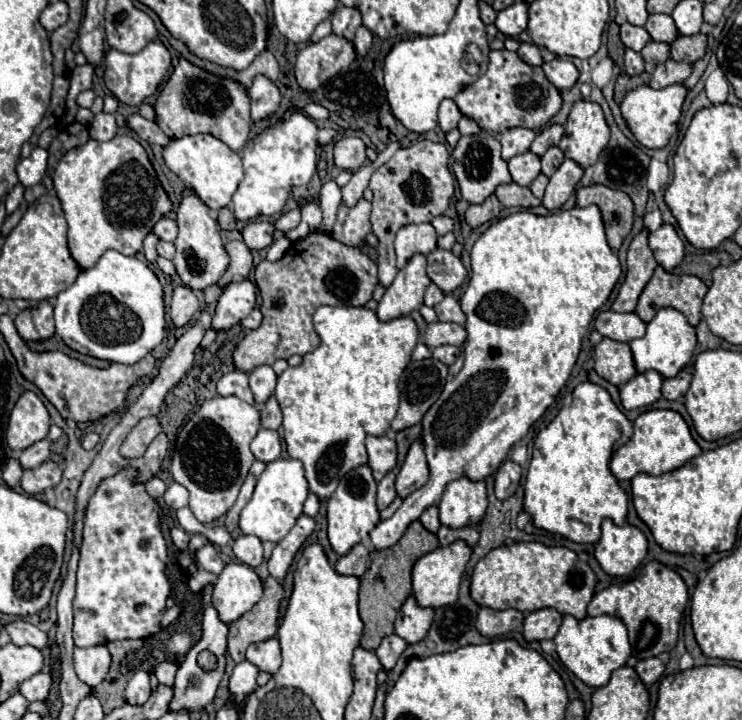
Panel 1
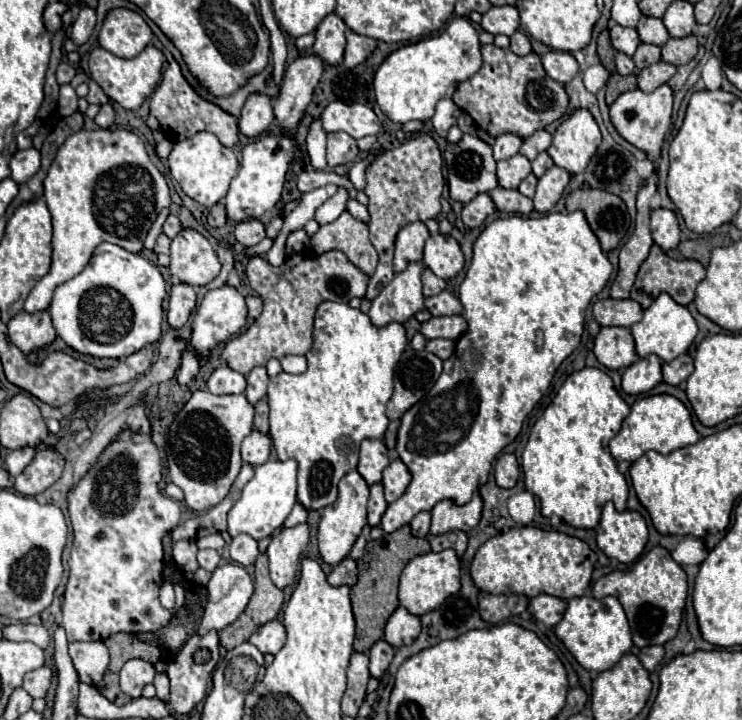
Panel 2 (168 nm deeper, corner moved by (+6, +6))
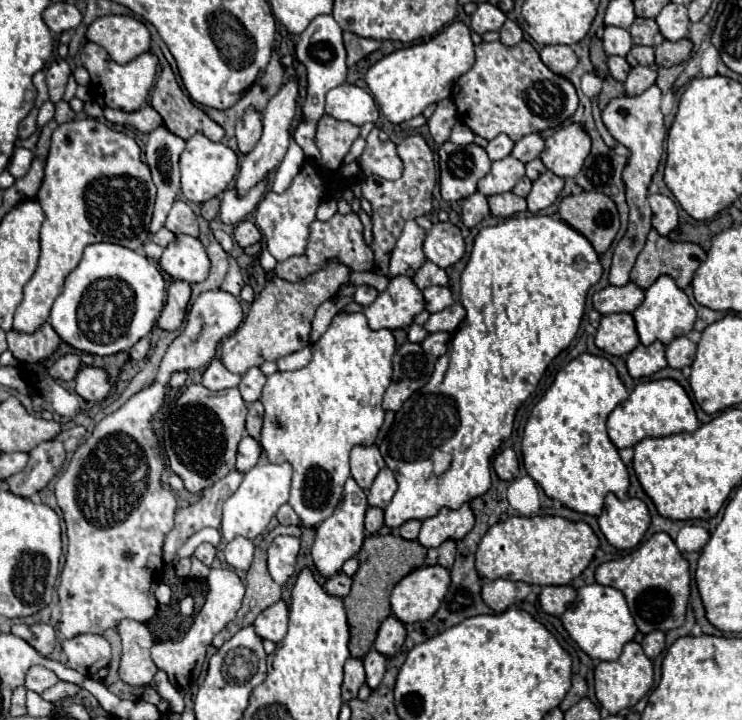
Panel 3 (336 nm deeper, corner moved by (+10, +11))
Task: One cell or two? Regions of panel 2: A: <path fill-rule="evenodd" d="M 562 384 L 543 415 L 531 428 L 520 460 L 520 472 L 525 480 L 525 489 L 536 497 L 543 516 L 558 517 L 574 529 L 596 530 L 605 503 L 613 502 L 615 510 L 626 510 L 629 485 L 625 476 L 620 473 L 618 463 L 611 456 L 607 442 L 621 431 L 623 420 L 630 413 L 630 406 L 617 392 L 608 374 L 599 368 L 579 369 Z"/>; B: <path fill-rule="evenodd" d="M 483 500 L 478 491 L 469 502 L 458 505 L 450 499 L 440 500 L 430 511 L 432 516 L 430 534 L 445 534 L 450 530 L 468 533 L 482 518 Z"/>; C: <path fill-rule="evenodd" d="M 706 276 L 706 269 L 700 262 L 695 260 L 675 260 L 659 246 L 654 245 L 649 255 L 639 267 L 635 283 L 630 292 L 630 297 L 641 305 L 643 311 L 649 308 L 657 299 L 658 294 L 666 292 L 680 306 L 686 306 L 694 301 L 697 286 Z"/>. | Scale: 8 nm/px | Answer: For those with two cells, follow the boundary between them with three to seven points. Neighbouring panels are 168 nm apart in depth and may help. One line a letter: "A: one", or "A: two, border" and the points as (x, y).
A: one
B: one
C: one

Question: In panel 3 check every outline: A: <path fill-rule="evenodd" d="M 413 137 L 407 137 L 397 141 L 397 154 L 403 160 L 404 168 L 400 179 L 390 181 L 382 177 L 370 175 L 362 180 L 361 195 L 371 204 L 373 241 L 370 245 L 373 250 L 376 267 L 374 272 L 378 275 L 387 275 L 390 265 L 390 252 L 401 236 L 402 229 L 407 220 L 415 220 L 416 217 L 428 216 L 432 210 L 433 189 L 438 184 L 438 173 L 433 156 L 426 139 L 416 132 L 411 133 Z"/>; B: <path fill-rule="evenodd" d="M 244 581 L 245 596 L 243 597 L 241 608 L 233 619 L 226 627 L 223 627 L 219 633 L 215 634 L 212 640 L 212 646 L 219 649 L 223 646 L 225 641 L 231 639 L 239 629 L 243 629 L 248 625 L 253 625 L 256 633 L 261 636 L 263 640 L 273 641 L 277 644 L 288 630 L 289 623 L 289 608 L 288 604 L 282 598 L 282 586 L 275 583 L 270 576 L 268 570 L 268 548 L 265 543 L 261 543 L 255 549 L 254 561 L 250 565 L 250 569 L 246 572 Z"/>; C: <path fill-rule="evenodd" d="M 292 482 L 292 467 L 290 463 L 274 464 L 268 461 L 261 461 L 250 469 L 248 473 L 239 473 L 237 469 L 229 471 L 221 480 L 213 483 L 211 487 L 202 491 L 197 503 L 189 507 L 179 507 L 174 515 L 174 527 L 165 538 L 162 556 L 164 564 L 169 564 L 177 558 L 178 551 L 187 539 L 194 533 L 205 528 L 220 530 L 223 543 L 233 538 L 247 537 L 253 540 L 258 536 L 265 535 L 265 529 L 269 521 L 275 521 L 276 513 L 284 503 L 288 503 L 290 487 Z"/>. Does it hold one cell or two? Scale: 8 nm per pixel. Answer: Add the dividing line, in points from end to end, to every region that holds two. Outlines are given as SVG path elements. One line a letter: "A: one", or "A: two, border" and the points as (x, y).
A: one
B: two, border (280, 599), (267, 606), (254, 619), (252, 624)
C: two, border (244, 474), (238, 487), (222, 504), (220, 529)

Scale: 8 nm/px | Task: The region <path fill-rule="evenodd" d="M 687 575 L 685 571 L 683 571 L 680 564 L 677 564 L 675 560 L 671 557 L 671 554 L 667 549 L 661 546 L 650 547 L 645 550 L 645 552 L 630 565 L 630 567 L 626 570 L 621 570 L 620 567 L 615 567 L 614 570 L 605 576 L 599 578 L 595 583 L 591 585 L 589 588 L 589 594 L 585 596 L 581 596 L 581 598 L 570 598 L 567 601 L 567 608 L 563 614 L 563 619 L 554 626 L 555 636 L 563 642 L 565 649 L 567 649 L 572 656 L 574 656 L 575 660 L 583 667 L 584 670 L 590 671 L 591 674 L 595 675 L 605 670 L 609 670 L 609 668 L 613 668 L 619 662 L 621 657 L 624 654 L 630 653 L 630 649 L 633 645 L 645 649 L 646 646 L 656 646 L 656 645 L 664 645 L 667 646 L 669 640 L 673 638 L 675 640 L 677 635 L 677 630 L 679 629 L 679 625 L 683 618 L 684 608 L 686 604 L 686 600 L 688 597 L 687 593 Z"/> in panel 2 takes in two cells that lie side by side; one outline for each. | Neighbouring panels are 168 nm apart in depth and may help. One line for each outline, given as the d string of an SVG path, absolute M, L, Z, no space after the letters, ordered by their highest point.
M661 546L650 547L630 565L626 570L615 567L614 570L605 576L599 578L589 588L589 595L596 599L602 599L606 596L614 596L625 611L629 626L632 632L633 645L645 649L646 646L664 645L667 646L669 640L675 640L677 630L683 618L684 608L688 597L687 593L687 575L680 564L677 564L671 557L667 549Z
M586 594L581 598L570 598L563 619L554 626L555 636L563 642L584 670L595 675L613 668L633 646L631 627L625 611L614 596L602 599Z

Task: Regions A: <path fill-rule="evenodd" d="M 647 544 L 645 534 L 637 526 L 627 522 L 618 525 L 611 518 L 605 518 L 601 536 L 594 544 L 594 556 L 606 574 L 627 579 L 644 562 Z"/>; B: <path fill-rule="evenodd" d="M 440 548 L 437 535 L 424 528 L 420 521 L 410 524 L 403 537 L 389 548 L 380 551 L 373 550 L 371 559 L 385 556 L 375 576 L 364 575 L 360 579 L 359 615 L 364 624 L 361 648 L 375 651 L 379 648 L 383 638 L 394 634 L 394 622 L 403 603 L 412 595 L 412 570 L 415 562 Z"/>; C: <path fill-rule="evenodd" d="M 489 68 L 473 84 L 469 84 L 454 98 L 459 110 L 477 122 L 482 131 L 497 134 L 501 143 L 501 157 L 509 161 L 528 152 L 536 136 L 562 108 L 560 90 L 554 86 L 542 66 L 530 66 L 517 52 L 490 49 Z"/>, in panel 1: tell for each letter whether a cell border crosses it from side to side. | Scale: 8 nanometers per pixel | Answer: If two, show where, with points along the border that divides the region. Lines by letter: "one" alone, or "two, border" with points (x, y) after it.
A: one
B: one
C: two, border (535, 131), (528, 127), (515, 126), (509, 127), (498, 136)

